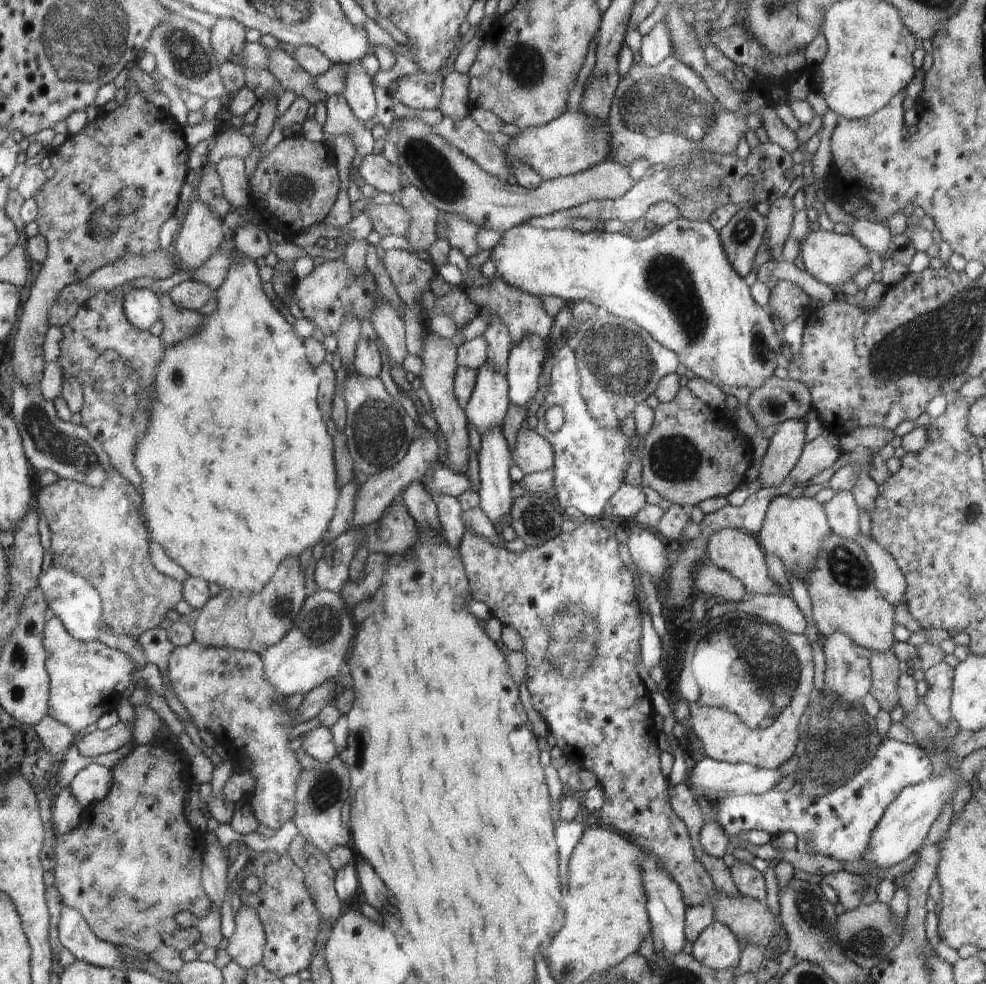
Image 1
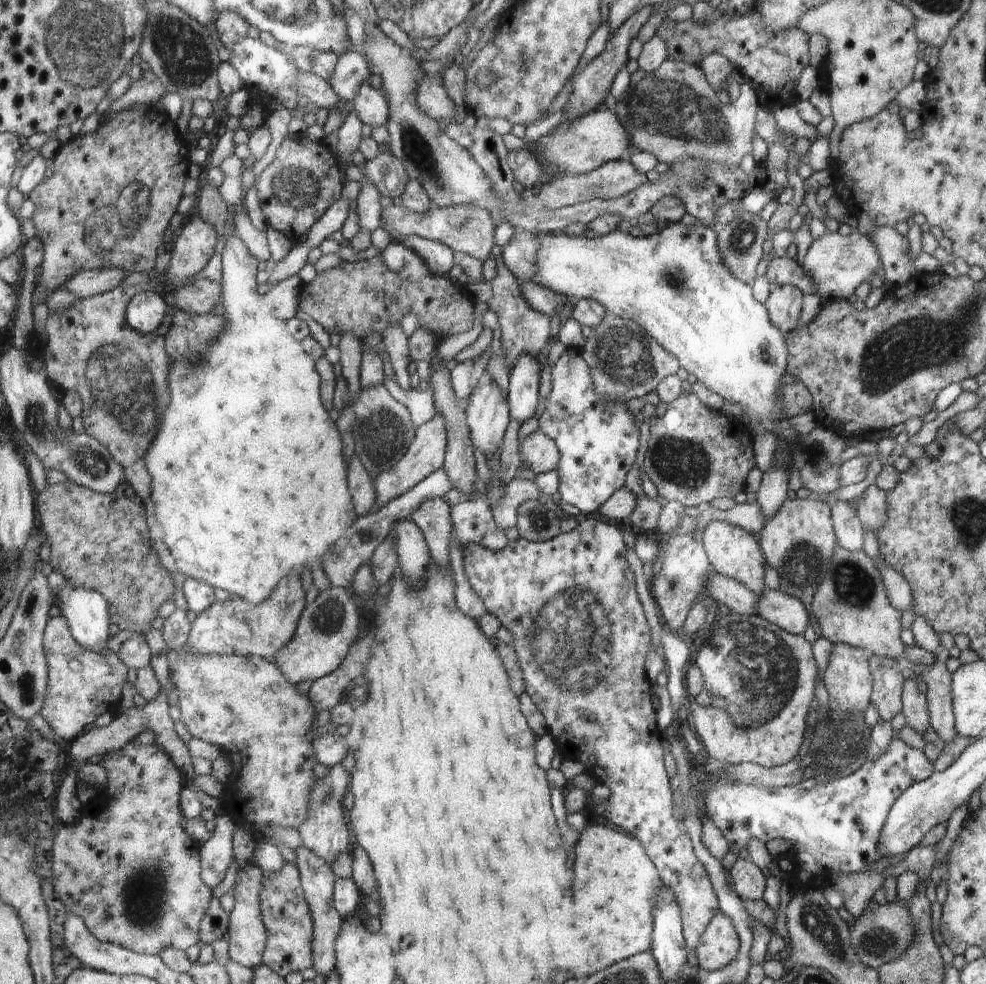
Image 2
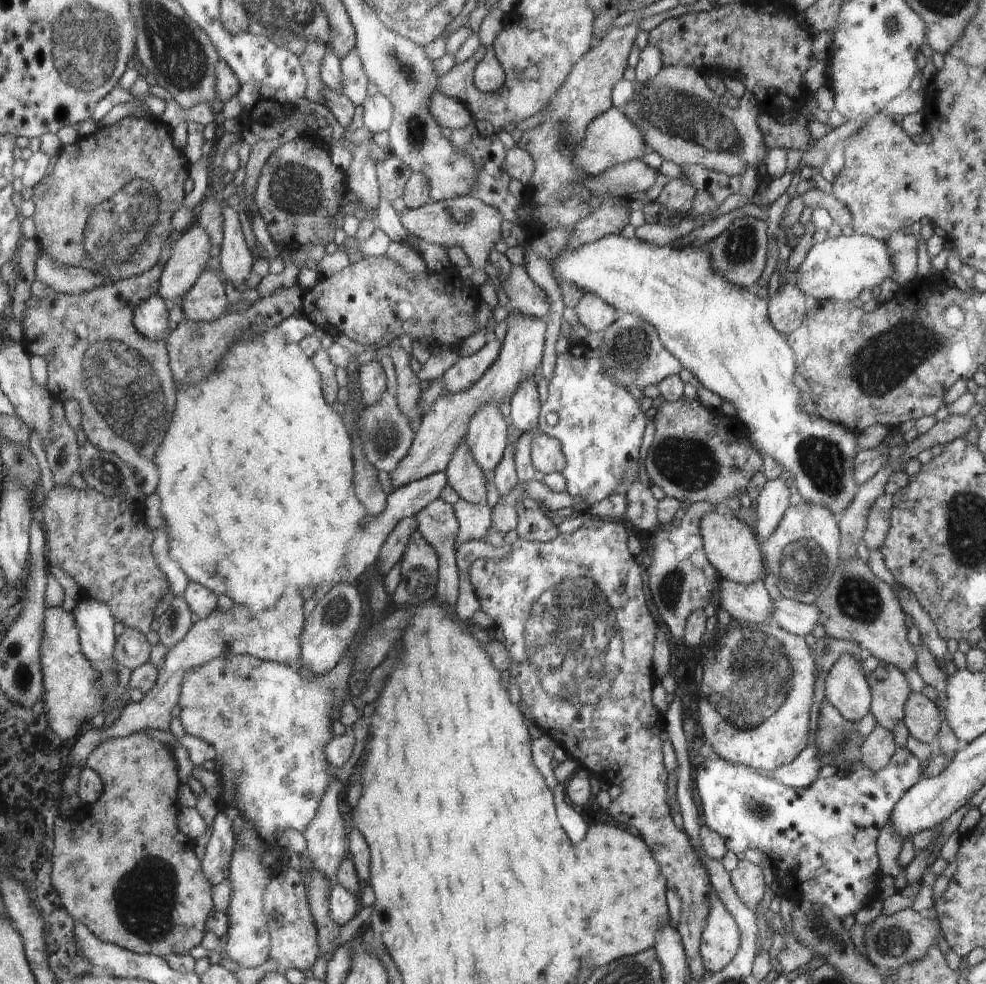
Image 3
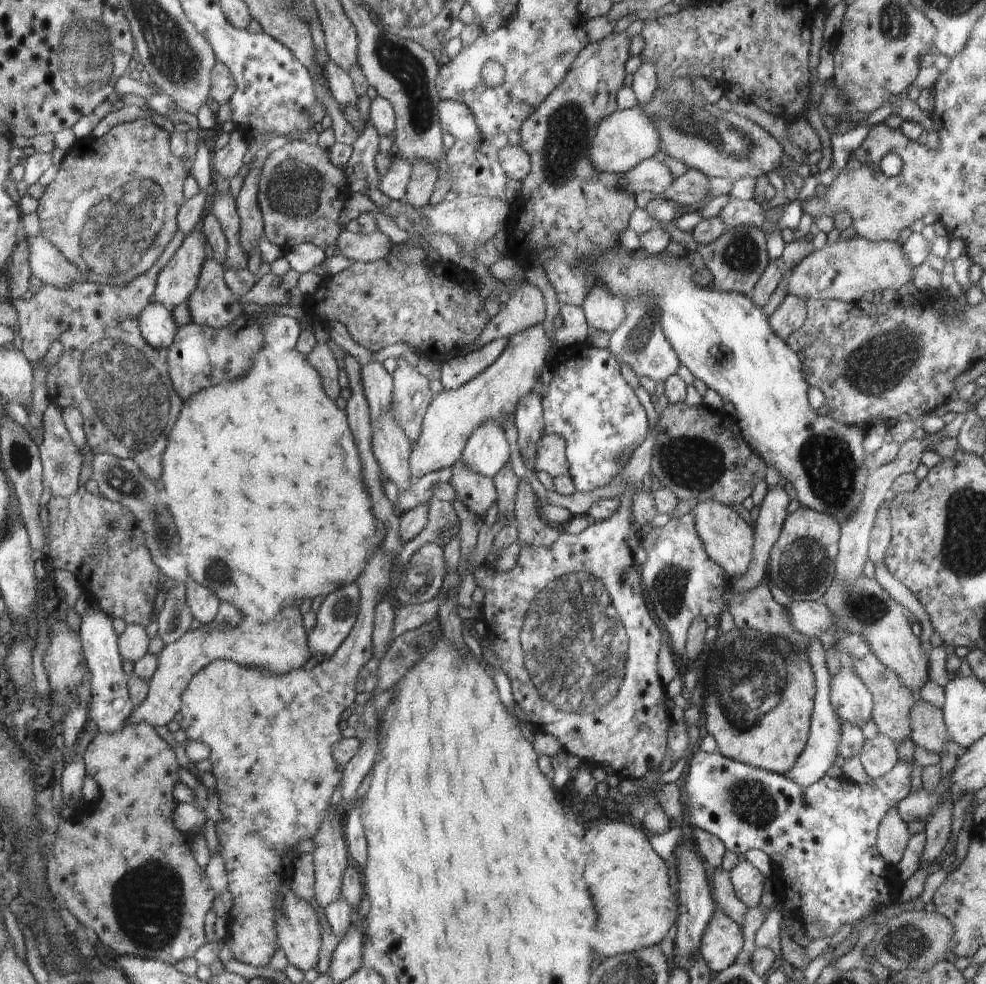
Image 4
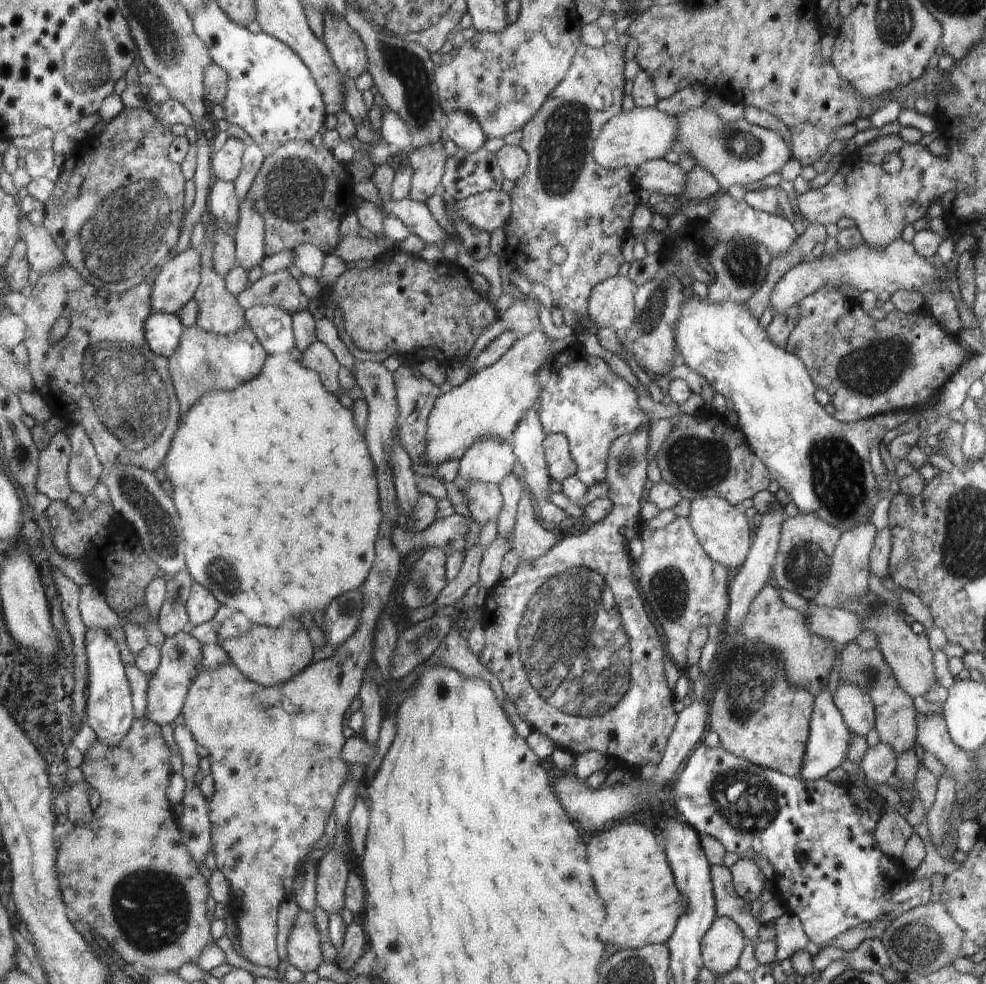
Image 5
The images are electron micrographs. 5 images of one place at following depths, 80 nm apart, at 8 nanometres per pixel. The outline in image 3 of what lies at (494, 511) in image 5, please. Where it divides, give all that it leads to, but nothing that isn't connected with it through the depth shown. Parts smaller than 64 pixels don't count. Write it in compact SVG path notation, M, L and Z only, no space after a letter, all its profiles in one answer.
M465 440L454 450L454 456L445 471L448 476L447 485L452 486L459 499L470 504L486 502L487 491L484 472L474 462Z

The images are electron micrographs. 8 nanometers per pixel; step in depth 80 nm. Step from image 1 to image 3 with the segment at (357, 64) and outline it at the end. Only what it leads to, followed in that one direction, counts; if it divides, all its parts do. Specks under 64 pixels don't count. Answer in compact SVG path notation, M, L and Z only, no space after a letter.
M380 92L374 96L367 95L361 106L364 125L370 132L378 134L388 131L393 122L393 107Z

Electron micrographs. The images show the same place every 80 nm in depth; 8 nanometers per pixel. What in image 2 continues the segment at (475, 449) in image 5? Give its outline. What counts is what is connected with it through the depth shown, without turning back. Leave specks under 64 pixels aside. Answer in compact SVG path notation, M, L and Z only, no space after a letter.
M494 381L479 386L470 396L465 414L468 416L473 447L489 461L499 453L506 428L512 419L508 401L500 394L498 384Z

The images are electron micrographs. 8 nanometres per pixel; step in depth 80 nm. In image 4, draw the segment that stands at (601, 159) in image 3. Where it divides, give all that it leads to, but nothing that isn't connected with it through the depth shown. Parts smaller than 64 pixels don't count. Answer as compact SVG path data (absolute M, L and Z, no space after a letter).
M637 105L634 108L618 110L617 113L606 117L598 125L592 146L590 158L598 170L621 175L640 165L642 161L654 158L661 150L661 130L657 122L650 118L650 114L646 114L646 108Z

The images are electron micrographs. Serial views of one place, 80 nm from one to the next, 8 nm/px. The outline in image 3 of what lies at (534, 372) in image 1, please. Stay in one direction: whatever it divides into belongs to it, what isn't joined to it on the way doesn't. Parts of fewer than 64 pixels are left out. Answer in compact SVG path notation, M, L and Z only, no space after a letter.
M526 378L510 399L510 420L519 435L535 430L541 421L537 380Z

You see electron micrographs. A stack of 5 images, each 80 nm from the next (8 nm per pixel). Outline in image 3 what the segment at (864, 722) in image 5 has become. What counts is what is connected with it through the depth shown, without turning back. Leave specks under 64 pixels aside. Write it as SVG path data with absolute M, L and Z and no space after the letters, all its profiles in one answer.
M842 654L826 676L828 701L848 721L858 722L871 713L871 690L861 660Z

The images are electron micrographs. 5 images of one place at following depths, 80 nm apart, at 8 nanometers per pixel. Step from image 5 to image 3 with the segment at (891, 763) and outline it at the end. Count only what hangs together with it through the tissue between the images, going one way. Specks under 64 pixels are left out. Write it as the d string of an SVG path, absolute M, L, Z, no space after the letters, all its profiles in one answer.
M877 726L862 744L862 764L868 770L878 772L889 764L897 750L895 736L890 730Z

